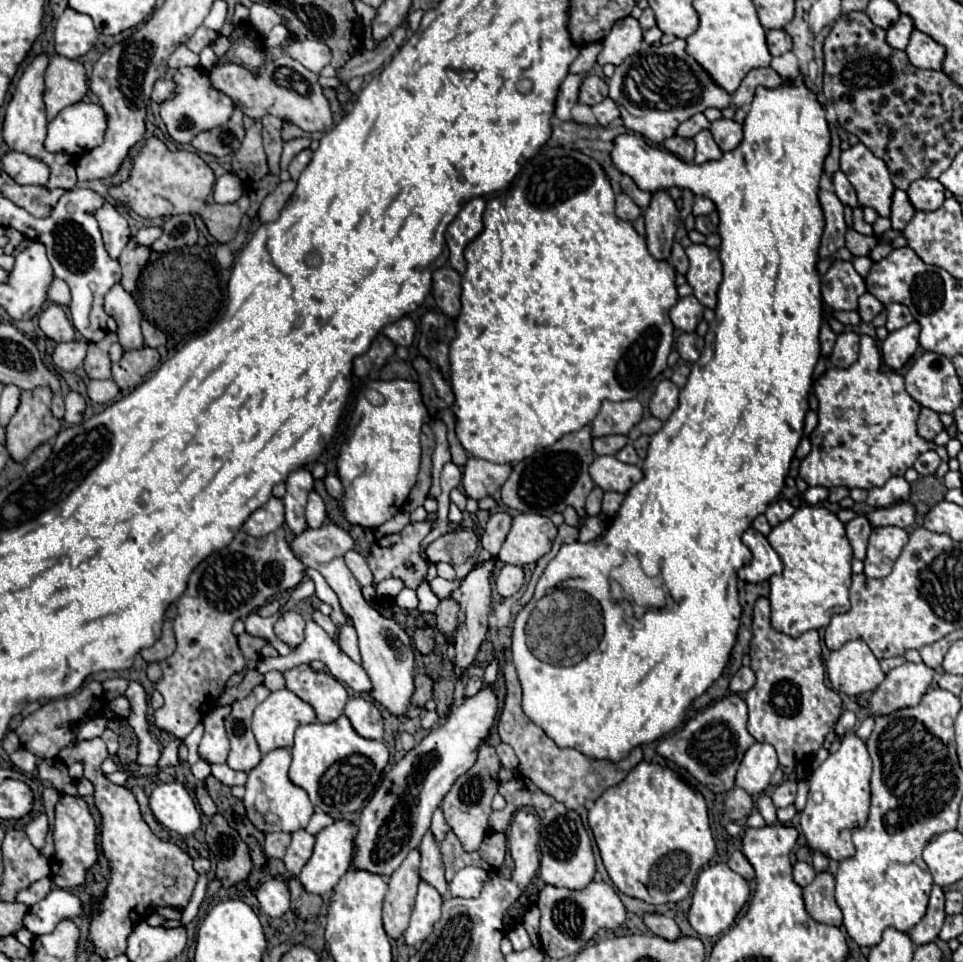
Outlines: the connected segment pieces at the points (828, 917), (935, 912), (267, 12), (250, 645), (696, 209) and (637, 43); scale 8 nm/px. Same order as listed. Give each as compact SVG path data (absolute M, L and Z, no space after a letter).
M819 872L815 880L803 888L803 902L815 922L841 926L843 914L835 902L835 878L829 872Z
M935 884L931 890L931 898L929 898L929 908L927 914L921 918L921 922L909 930L909 938L913 940L915 946L923 946L929 944L937 938L939 930L943 928L943 920L945 920L945 900L943 900L943 890Z
M253 4L249 10L249 20L251 24L261 32L267 34L273 26L277 24L287 24L287 20L283 20L283 16L279 16L271 6L261 6L261 4Z
M247 632L239 636L239 646L245 654L245 660L247 660L247 670L255 668L257 662L261 660L261 648L265 646L267 642L263 638L255 638L255 636L249 636Z
M697 196L697 198L695 198L695 206L693 206L693 214L695 214L695 216L711 214L713 210L715 210L713 200L709 200L709 198L705 198L705 196Z
M631 16L617 20L613 24L613 30L603 40L603 50L597 56L597 62L603 64L615 64L619 66L627 56L639 52L643 40L643 30L639 22Z

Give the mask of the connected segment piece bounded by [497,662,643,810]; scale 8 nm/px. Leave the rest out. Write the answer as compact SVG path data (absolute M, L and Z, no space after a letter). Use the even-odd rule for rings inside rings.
M505 662L503 674L507 680L507 698L505 698L505 706L503 706L499 724L497 724L499 736L503 742L507 742L515 750L519 758L519 772L525 778L529 778L537 788L553 796L557 802L563 802L569 810L577 810L585 802L597 800L607 788L623 782L627 772L631 772L631 768L635 768L635 764L643 760L641 748L635 748L631 750L627 758L619 762L619 768L617 768L613 762L591 760L573 748L555 746L555 742L537 724L533 724L521 710L521 684L519 684L519 678L511 662Z

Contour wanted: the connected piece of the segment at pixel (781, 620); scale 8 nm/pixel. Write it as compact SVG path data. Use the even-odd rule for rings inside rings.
M803 506L789 520L777 524L767 536L783 560L783 572L771 576L771 624L793 638L807 630L825 628L835 614L849 610L853 550L845 536L845 524L823 506Z

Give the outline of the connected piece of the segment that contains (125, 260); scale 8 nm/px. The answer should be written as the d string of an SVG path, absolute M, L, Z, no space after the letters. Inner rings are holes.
M135 238L129 240L129 244L123 248L121 256L119 256L119 264L123 268L123 278L121 278L121 284L127 292L133 292L135 290L135 284L137 284L137 278L141 274L141 270L145 268L147 260L149 260L149 254L151 254L151 248L147 246L141 246L135 242Z

